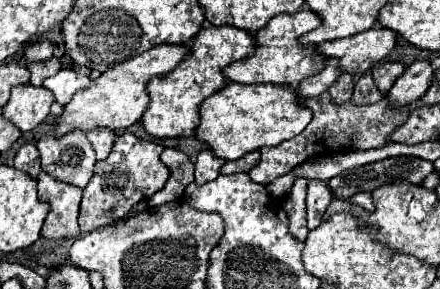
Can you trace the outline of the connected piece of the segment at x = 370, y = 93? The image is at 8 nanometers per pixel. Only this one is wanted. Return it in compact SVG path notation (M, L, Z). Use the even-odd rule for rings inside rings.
M366 72L354 86L354 94L352 94L352 104L376 104L382 100L382 94L378 92L378 88L372 82L370 72Z

